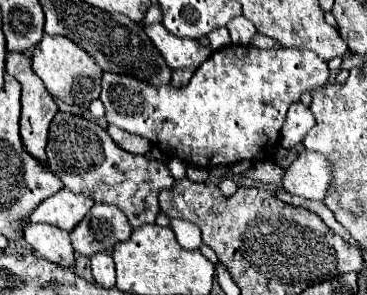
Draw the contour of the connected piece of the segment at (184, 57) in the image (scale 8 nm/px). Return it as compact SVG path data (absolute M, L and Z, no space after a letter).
M160 23L144 27L144 31L172 71L198 69L212 53L210 47L202 47L194 39L178 39L176 35L170 35L170 31L166 31L166 27L162 27Z

